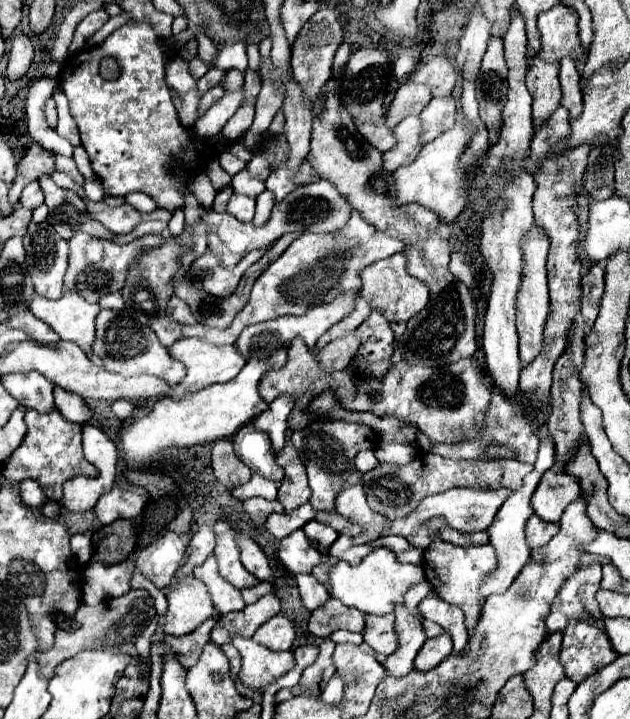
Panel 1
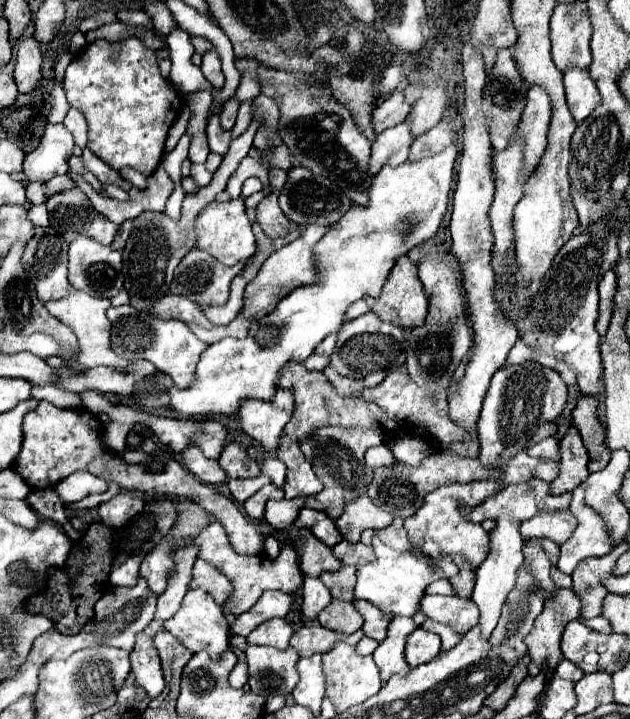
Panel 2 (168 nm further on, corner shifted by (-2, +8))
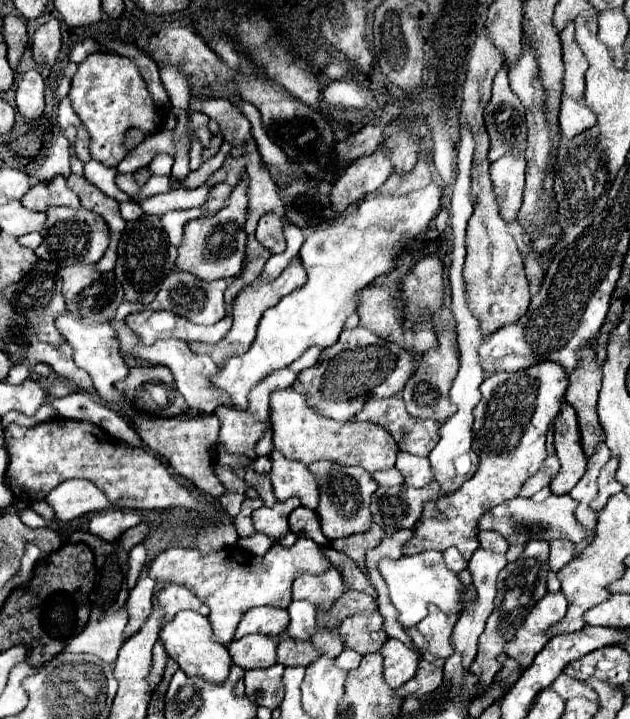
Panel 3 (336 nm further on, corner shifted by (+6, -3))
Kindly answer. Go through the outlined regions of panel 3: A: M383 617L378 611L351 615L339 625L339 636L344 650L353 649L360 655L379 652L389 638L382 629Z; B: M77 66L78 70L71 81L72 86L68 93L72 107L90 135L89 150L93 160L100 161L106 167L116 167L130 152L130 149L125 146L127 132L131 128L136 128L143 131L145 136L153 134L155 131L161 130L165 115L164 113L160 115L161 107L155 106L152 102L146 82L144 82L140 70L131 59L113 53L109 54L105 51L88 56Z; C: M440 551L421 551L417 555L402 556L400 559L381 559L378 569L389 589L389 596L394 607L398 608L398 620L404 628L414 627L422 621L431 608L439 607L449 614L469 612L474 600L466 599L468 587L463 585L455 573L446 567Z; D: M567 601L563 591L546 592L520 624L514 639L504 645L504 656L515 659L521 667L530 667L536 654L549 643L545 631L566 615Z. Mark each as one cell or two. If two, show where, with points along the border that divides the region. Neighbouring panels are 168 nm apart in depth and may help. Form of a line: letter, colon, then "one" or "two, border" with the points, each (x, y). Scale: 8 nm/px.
A: one
B: one
C: one
D: one

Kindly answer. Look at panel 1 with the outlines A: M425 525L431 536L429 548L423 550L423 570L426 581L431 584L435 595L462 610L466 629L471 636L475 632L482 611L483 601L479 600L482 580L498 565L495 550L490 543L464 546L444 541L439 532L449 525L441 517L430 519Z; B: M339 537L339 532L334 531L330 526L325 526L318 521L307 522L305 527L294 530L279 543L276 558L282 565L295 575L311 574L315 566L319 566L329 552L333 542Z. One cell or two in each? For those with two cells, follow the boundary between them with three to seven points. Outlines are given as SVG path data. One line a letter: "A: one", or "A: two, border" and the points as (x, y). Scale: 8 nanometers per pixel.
A: one
B: two, border (301, 528), (309, 543), (324, 555)

